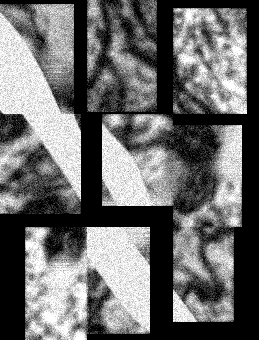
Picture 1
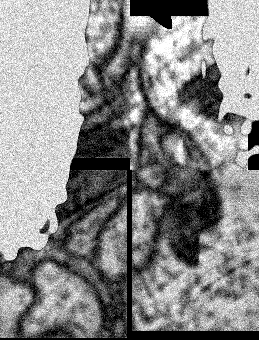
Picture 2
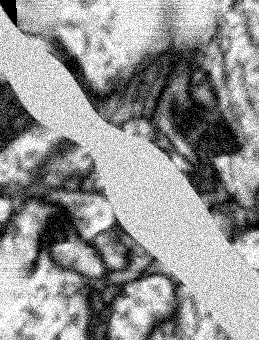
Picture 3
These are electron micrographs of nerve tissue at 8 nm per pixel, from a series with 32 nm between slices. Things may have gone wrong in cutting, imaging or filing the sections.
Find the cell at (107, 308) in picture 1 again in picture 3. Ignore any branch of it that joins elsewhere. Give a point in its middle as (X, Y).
(143, 302)

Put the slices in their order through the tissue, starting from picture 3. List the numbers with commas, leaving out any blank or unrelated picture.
3, 1, 2

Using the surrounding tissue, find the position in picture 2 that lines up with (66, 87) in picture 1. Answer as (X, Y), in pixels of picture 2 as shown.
(190, 93)

